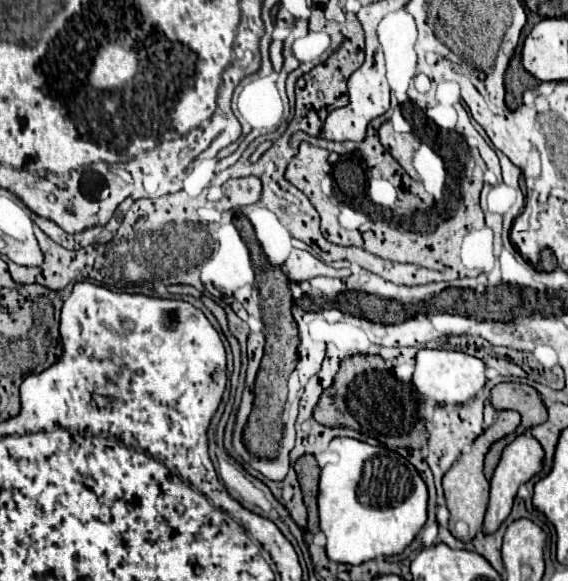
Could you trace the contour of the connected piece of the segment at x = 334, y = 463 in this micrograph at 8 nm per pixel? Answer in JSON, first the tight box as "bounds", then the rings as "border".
{"bounds":[317,438,427,564],"border":[[[333,438],[329,462],[321,468],[317,495],[319,522],[327,536],[327,556],[343,564],[361,564],[383,554],[403,552],[427,520],[427,486],[415,466],[385,446],[371,446],[355,438]]]}

